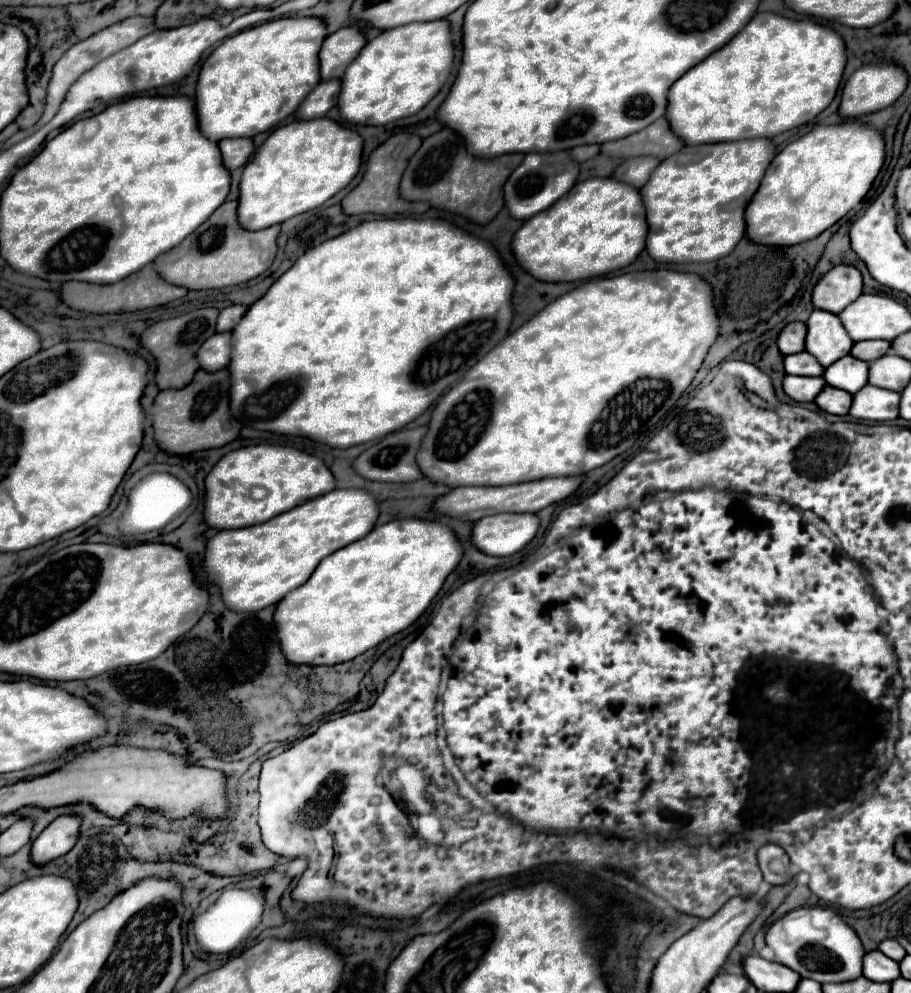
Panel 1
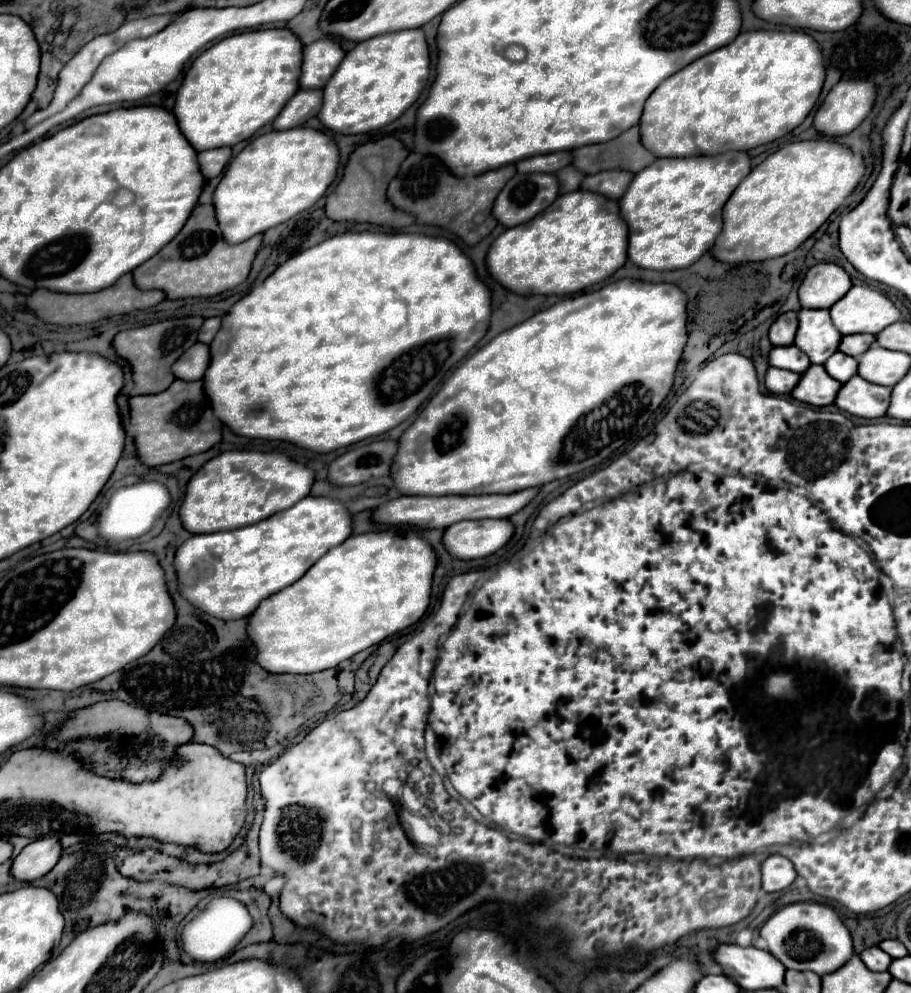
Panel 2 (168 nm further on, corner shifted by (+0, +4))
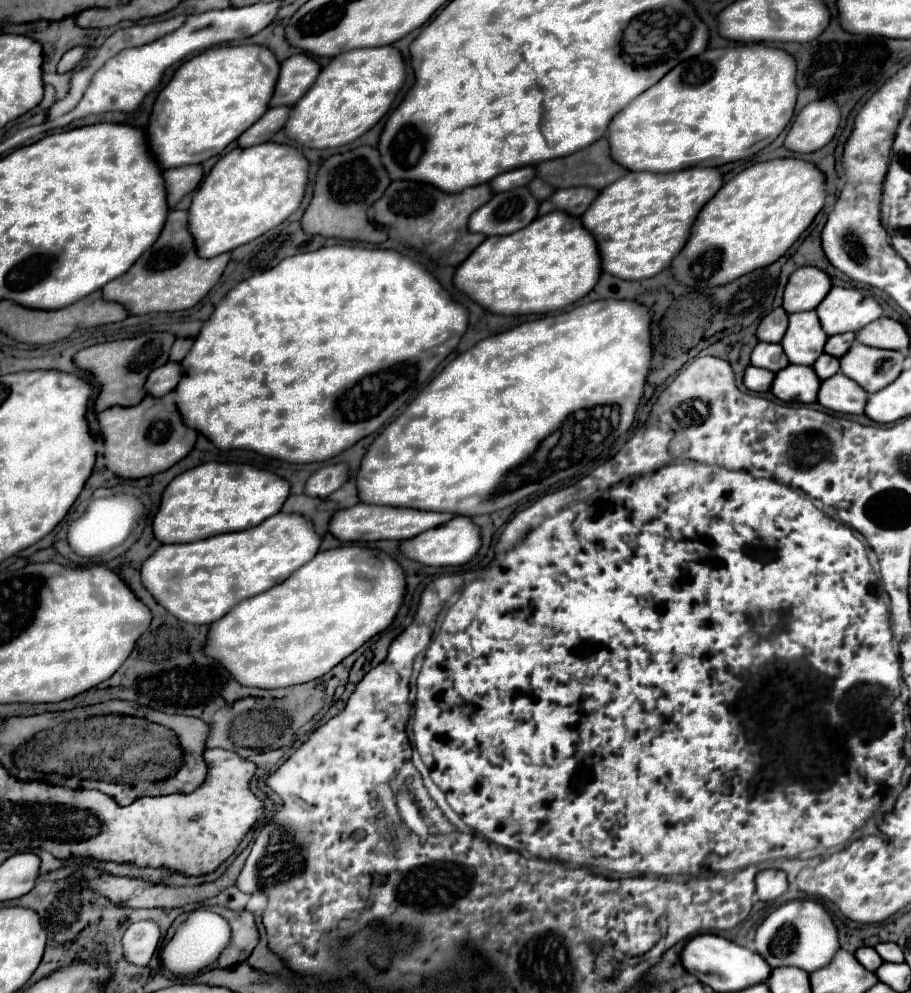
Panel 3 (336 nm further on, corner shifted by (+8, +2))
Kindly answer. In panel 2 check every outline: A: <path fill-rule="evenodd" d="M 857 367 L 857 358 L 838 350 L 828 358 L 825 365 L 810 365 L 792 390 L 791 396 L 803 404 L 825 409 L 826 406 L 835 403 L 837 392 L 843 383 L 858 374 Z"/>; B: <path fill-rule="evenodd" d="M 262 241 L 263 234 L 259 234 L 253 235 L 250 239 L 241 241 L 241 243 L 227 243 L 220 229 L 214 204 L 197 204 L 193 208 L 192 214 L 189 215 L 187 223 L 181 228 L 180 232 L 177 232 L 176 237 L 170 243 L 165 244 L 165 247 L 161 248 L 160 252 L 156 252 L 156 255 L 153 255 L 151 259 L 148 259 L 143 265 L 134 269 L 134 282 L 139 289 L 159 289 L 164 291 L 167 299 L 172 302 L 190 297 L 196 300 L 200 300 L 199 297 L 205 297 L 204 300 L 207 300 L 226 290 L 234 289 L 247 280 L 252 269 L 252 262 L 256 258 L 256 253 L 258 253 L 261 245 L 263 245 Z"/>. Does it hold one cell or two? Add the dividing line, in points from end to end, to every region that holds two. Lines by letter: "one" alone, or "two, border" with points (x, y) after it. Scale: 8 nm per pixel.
A: two, border (823, 365), (825, 370), (842, 384)
B: one

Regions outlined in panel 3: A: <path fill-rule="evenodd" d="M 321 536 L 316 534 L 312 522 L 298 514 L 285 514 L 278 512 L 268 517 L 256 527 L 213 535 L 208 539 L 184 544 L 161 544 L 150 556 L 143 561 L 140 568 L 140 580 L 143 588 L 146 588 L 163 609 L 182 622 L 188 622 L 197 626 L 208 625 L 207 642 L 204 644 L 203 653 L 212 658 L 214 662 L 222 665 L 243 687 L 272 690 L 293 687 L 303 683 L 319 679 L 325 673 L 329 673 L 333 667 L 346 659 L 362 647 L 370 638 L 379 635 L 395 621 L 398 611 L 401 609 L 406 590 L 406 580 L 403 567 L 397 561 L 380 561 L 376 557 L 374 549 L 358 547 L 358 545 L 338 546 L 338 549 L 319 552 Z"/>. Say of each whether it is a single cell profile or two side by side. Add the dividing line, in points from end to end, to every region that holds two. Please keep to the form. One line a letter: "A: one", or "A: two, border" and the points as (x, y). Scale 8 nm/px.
A: two, border (319, 552), (278, 584), (274, 584), (258, 594), (243, 598), (220, 618), (208, 625)

